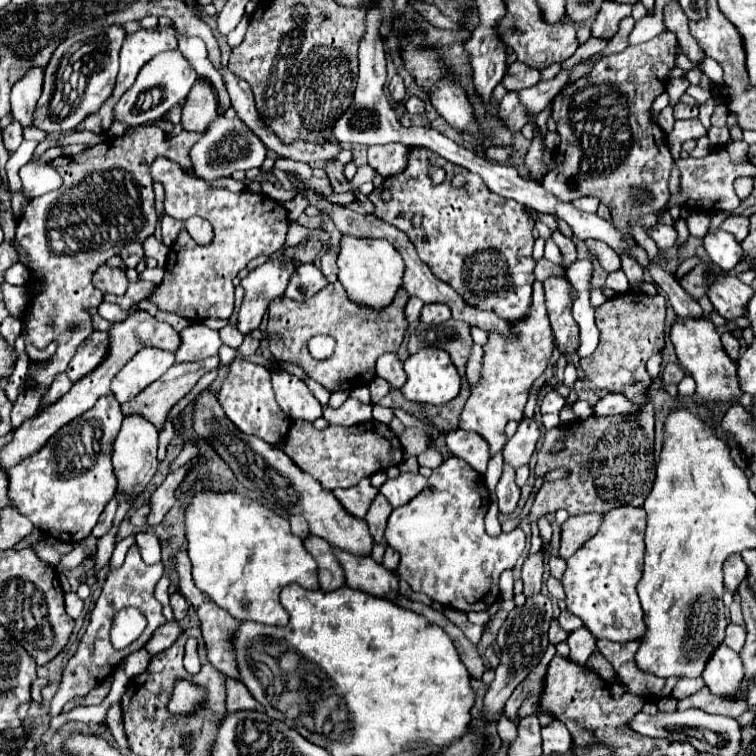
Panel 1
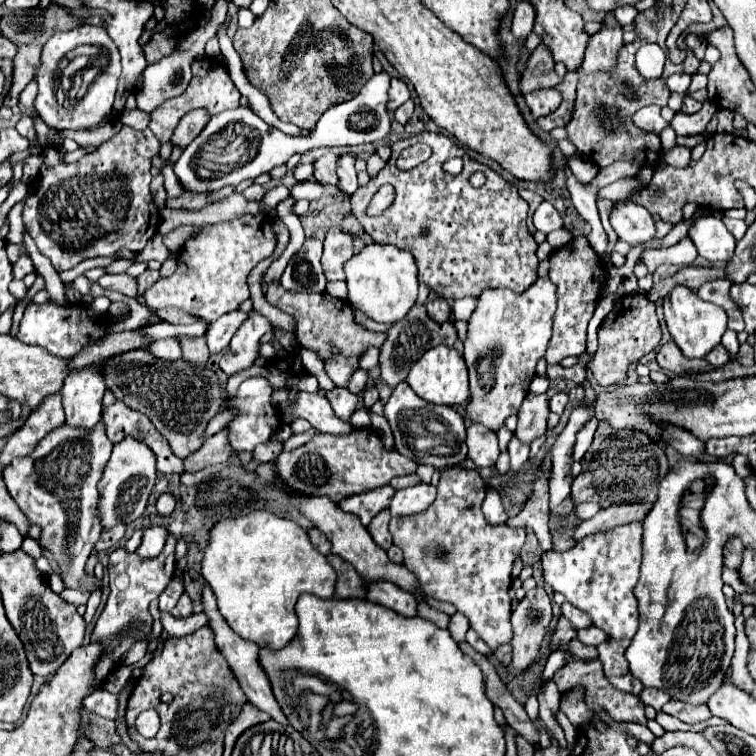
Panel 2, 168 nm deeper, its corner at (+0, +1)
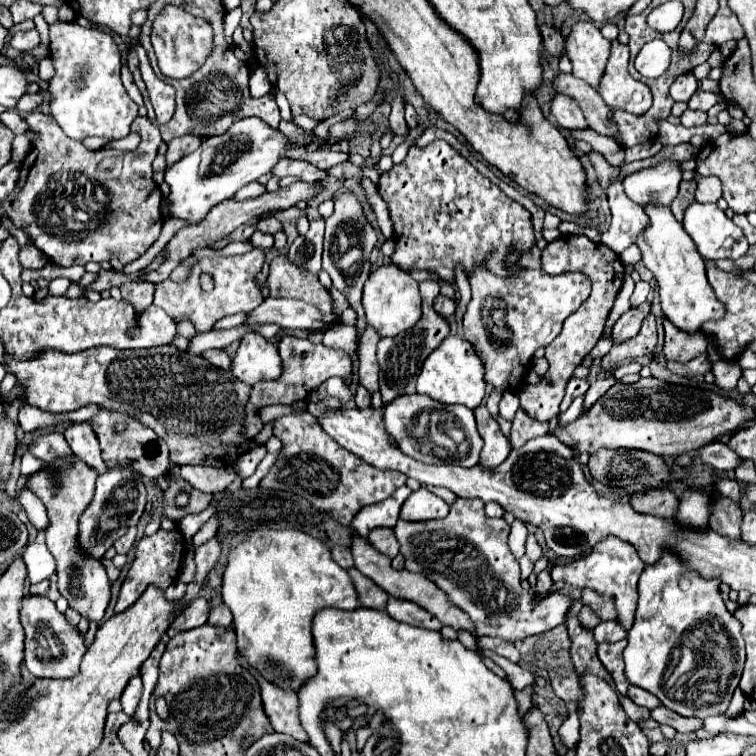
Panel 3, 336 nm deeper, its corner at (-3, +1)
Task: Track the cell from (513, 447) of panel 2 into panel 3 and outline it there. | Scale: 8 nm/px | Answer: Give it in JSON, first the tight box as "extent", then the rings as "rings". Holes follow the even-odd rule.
{"extent":[510,409,548,449],"rings":[[[518,409],[516,417],[512,421],[512,437],[510,437],[510,443],[512,443],[514,449],[520,449],[526,441],[530,441],[534,437],[540,437],[540,435],[546,435],[546,433],[548,433],[548,423],[534,421],[522,409]]]}

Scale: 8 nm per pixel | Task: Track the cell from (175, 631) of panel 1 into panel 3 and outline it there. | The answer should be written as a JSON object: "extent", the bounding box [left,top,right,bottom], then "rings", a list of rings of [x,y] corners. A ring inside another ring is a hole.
{"extent":[208,605,232,627],"rings":[[[218,605],[210,611],[210,617],[208,617],[208,623],[210,625],[220,625],[220,627],[228,627],[232,623],[232,613],[226,605]]]}

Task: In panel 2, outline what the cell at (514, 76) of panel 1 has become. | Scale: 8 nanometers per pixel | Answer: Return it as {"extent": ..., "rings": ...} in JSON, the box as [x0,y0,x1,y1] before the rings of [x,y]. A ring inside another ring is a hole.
{"extent":[521,45,563,93],"rings":[[[539,45],[527,63],[527,69],[521,77],[521,91],[523,93],[533,93],[537,89],[553,89],[557,87],[563,79],[557,77],[555,73],[555,61],[547,45]]]}

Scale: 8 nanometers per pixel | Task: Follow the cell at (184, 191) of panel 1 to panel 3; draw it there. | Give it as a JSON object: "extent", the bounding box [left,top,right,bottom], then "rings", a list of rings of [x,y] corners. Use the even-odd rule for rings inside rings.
{"extent":[154,247,266,331],"rings":[[[254,247],[252,251],[244,255],[230,255],[230,257],[216,255],[210,259],[198,259],[198,263],[190,269],[190,275],[184,281],[164,279],[156,283],[154,303],[160,309],[164,309],[172,319],[178,319],[178,317],[190,319],[196,325],[196,331],[210,331],[214,321],[226,315],[234,315],[234,313],[250,313],[264,301],[260,289],[254,285],[254,277],[262,269],[264,261],[266,261],[266,253],[258,247]],[[200,273],[210,273],[214,277],[212,293],[204,293],[200,289],[198,285]]]}

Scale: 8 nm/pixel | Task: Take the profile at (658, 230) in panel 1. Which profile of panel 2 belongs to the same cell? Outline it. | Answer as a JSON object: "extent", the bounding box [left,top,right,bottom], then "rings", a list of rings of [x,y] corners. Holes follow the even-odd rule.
{"extent":[609,201,655,243],"rings":[[[633,201],[615,203],[609,215],[609,221],[617,233],[617,237],[625,243],[641,243],[649,241],[655,235],[655,223],[649,211],[643,205]]]}

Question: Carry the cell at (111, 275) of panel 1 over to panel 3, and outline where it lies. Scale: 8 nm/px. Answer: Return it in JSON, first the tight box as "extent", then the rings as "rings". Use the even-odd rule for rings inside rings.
{"extent":[120,281,154,311],"rings":[[[132,281],[120,285],[120,291],[122,291],[122,299],[130,301],[136,311],[142,311],[152,303],[154,285],[150,281]]]}

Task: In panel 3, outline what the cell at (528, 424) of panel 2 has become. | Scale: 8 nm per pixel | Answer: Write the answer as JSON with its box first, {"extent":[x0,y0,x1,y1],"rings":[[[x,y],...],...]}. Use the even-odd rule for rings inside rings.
{"extent":[518,235,624,421],"rings":[[[562,235],[560,239],[548,243],[548,247],[542,251],[542,269],[550,275],[566,273],[566,271],[580,271],[592,283],[590,297],[584,301],[584,305],[580,309],[576,309],[574,315],[570,315],[564,321],[560,335],[546,347],[546,359],[550,363],[548,373],[542,377],[542,381],[538,385],[526,385],[518,393],[520,407],[528,413],[528,417],[532,417],[536,421],[550,421],[552,417],[558,415],[558,405],[564,397],[564,387],[566,387],[568,379],[572,377],[572,371],[582,363],[582,359],[588,355],[588,351],[596,345],[598,337],[602,335],[608,313],[610,313],[614,299],[622,287],[624,265],[620,263],[618,255],[612,253],[612,249],[608,249],[602,243],[592,243],[584,235]]]}

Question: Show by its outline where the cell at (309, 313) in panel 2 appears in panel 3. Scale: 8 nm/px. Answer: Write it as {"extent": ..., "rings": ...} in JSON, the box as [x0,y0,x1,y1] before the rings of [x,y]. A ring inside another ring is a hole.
{"extent":[266,257,332,313],"rings":[[[276,257],[270,263],[270,275],[266,281],[270,297],[292,297],[306,301],[320,309],[320,313],[332,313],[332,297],[320,285],[318,277],[312,277],[294,267],[286,257]]]}

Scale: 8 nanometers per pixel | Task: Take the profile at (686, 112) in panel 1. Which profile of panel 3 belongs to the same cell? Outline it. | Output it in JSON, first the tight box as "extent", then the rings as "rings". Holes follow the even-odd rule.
{"extent":[688,91,718,111],"rings":[[[696,91],[692,95],[692,99],[688,101],[690,109],[698,109],[698,111],[708,111],[712,105],[718,103],[718,95],[716,93],[706,93],[706,91]]]}

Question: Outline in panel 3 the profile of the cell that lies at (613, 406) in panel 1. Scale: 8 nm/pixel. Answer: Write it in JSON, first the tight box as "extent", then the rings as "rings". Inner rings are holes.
{"extent":[696,441,740,471],"rings":[[[720,441],[708,443],[708,445],[700,447],[696,453],[698,453],[698,457],[700,457],[704,463],[712,465],[712,467],[718,469],[718,471],[734,469],[734,467],[740,463],[740,457],[738,457],[732,449],[728,449],[726,443],[720,443]]]}

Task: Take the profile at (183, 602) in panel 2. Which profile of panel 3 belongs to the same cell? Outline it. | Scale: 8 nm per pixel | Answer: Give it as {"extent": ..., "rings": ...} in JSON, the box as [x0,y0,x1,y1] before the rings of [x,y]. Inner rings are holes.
{"extent":[168,597,210,637],"rings":[[[202,597],[192,599],[192,601],[186,605],[186,609],[174,619],[174,623],[172,623],[170,629],[168,629],[168,635],[174,637],[174,635],[180,633],[180,631],[188,631],[188,629],[194,629],[194,627],[204,625],[206,619],[208,619],[208,611],[210,611],[210,609],[208,609],[208,601],[206,601],[206,599],[202,599]]]}

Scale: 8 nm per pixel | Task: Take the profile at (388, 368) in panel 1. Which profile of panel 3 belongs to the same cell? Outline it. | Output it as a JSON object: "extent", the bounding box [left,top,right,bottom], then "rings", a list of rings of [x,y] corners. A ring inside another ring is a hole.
{"extent":[384,395,482,467],"rings":[[[400,395],[396,401],[384,407],[384,425],[388,433],[396,439],[400,451],[416,461],[428,465],[442,465],[442,463],[456,463],[464,467],[474,467],[478,463],[478,455],[482,449],[482,437],[476,431],[476,421],[472,409],[464,405],[442,405],[426,395]],[[440,429],[460,429],[464,433],[462,441],[450,439]]]}

